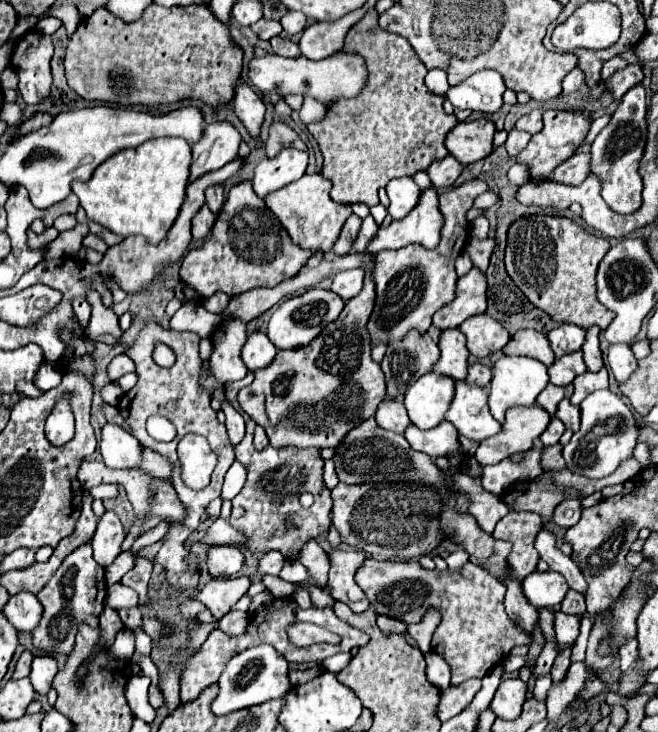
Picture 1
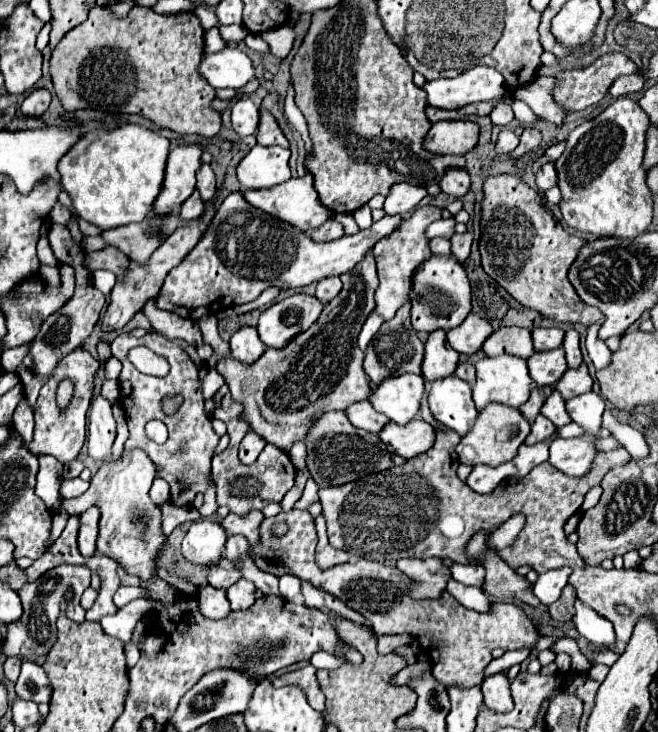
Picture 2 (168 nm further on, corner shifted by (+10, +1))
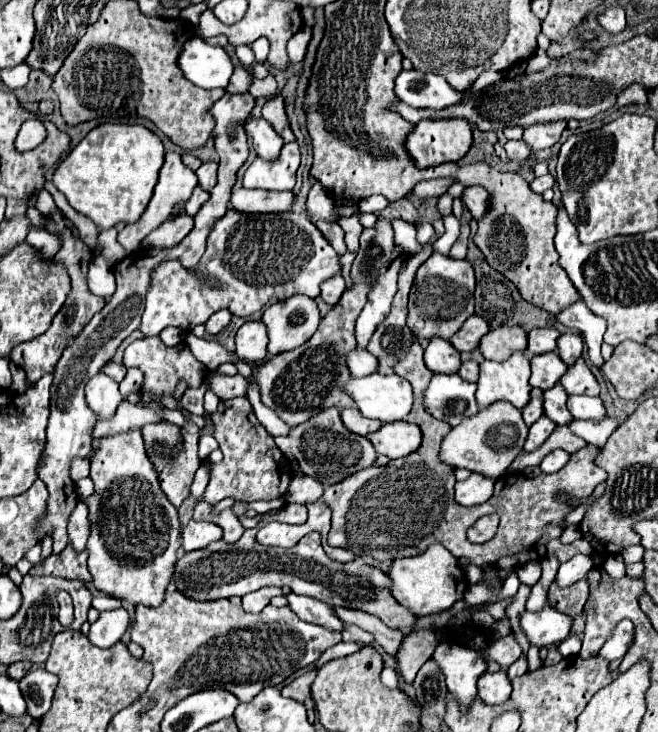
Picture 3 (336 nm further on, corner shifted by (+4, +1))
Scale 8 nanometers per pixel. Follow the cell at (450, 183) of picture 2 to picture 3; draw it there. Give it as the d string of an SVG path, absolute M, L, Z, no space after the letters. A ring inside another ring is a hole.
M468 186L462 192L462 202L468 206L468 210L472 212L474 218L480 218L486 212L488 206L488 192L482 186Z

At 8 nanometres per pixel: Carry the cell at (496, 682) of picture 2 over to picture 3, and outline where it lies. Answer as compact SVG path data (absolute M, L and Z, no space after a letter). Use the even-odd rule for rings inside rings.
M504 670L494 672L494 674L486 672L478 680L478 698L486 704L492 704L492 706L508 702L510 690L512 690L512 684L510 684L510 678Z

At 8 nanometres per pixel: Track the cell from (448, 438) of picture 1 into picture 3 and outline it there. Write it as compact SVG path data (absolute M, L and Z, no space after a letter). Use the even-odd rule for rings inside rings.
M390 422L384 424L378 432L368 436L370 442L374 442L378 454L384 454L388 458L402 458L422 444L422 432L418 426L410 422Z

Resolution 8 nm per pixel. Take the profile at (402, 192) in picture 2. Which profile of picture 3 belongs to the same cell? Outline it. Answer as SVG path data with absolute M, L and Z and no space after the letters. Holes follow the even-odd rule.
M440 178L440 180L422 180L414 186L412 194L416 198L432 198L432 196L442 196L446 194L448 186L452 184L452 178Z

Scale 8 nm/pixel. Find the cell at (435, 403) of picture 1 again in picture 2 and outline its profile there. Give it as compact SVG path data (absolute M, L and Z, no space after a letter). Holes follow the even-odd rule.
M402 374L382 380L370 390L368 402L372 408L388 416L396 424L406 424L420 414L420 398L424 394L424 378Z

